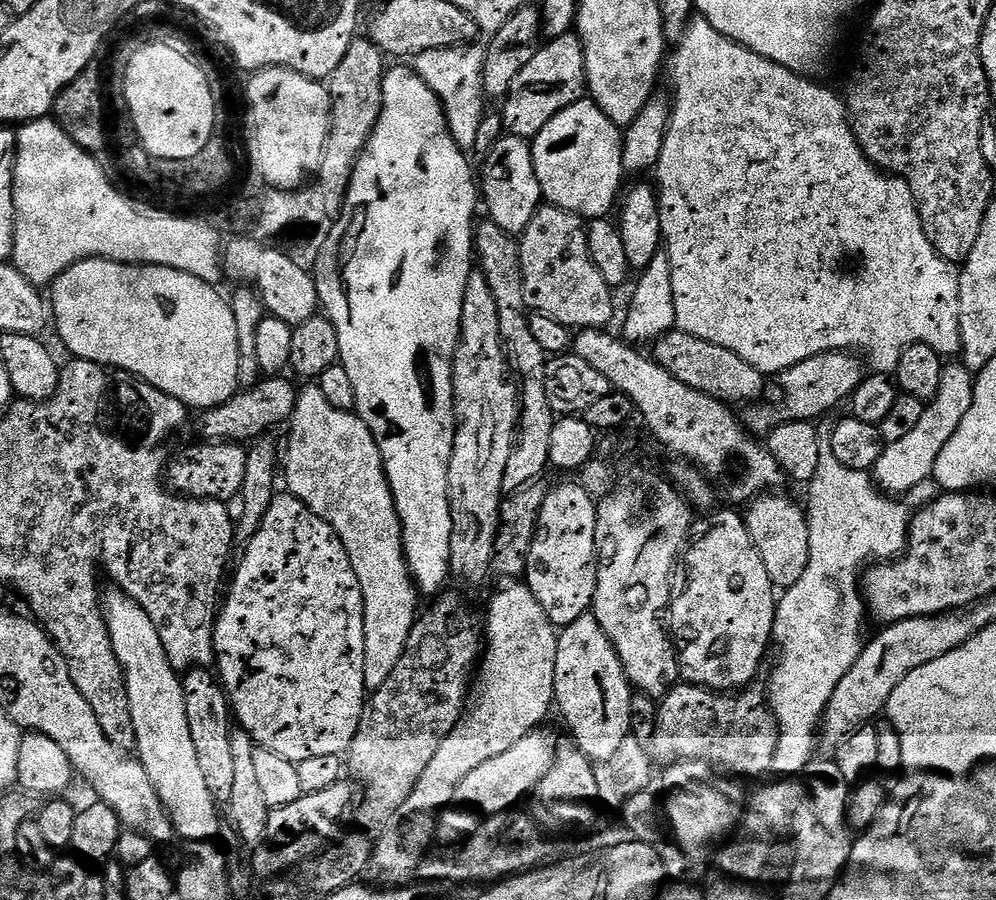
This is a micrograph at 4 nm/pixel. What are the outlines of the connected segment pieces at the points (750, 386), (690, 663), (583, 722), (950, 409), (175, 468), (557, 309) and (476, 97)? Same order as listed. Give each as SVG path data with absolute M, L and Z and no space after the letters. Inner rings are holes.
M679 330L665 332L655 341L654 359L678 382L686 382L694 390L702 394L710 394L715 400L733 402L756 402L764 392L765 373L759 372L746 358L738 358L734 350L726 350L726 346L714 346L714 342L706 342L706 338L694 338L694 334L686 334Z
M716 512L698 532L699 528L695 533L696 541L694 536L687 545L688 581L681 592L679 589L670 616L671 623L673 620L678 627L684 628L685 634L692 639L685 642L684 649L679 649L680 674L687 683L710 688L713 692L734 692L749 687L755 681L752 679L760 672L760 663L768 652L768 644L770 648L773 643L772 627L776 621L778 592L770 574L766 574L766 566L762 566L762 558L741 513Z
M586 615L578 618L570 626L566 626L559 633L558 642L558 662L554 666L554 694L556 695L554 704L564 715L564 720L568 723L568 728L572 731L571 739L596 764L606 762L606 758L611 758L617 753L622 742L632 735L630 726L630 702L634 695L634 689L628 682L628 675L624 673L622 662L598 618L594 615Z
M945 363L936 396L925 403L918 427L911 434L906 434L906 438L887 445L884 453L878 458L874 469L875 483L888 494L911 493L922 481L929 479L934 470L934 462L938 462L938 454L942 454L942 446L950 442L954 430L958 430L958 426L962 424L962 418L966 418L966 410L970 410L973 400L973 373L969 372L963 363Z
M199 442L171 457L166 465L166 484L171 491L194 500L222 500L239 496L246 482L245 445L240 442Z
M544 202L530 218L530 226L519 233L522 262L522 290L526 294L529 313L541 312L554 322L573 330L609 327L612 320L614 289L598 274L598 266L590 258L588 229L582 216Z
M476 46L426 50L426 54L415 56L414 70L442 102L448 129L458 146L465 150L475 149L478 126L482 126L482 118L486 114L484 52L476 49Z

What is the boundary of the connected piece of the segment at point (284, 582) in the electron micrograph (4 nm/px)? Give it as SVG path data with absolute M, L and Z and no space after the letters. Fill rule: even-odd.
M277 494L272 497L270 510L266 510L266 518L262 518L262 526L254 534L254 538L250 538L250 542L243 545L242 552L244 552L244 557L241 558L236 573L234 573L235 568L231 573L230 583L227 585L222 607L216 618L216 633L214 634L217 655L214 664L218 669L220 683L223 684L224 691L228 693L232 715L239 727L247 730L257 746L274 750L274 754L282 754L282 758L296 765L306 762L306 758L326 754L343 757L358 734L358 726L366 703L364 686L366 634L364 633L362 586L358 586L358 574L354 574L354 566L350 566L346 546L342 546L338 534L334 534L332 527L322 522L322 518L318 518L318 514L314 514L297 496Z

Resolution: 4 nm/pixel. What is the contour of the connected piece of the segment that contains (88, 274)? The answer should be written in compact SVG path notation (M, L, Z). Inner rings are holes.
M92 256L89 260L80 260L74 266L70 266L50 285L50 312L54 317L54 328L60 331L60 340L72 351L73 357L89 360L95 364L102 364L110 368L121 368L123 372L129 372L139 380L150 382L158 390L178 398L178 402L188 405L192 410L207 410L217 408L224 404L231 396L236 395L240 388L238 382L238 326L234 326L234 314L232 305L216 293L213 285L202 282L182 270L174 270L166 266L154 266L153 264L120 264L116 260L101 260L98 256Z

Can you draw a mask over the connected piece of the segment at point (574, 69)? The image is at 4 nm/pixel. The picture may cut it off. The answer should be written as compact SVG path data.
M579 35L559 36L541 43L534 58L522 66L522 71L518 73L518 78L514 78L508 95L502 101L504 131L509 136L535 138L542 126L554 118L554 114L585 99L587 91L586 54Z

